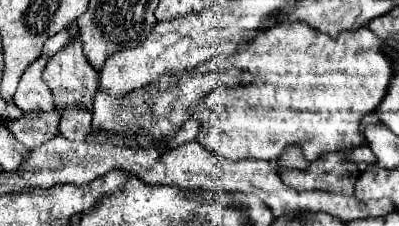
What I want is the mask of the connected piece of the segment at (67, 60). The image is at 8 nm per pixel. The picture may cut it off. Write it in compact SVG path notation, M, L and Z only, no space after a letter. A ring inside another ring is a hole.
M79 36L73 38L69 44L65 44L55 56L51 56L43 70L43 80L49 86L49 90L53 92L53 98L55 98L55 104L59 110L63 106L71 106L71 104L91 108L93 96L97 92L97 78L99 78L99 72L95 72L93 66L89 66L89 60L83 54Z

